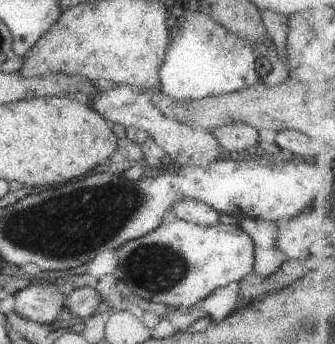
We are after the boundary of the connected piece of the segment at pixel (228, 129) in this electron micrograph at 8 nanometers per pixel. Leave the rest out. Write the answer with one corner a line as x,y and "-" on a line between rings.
230,122
211,129
222,150
226,153
255,150
257,131
244,122

